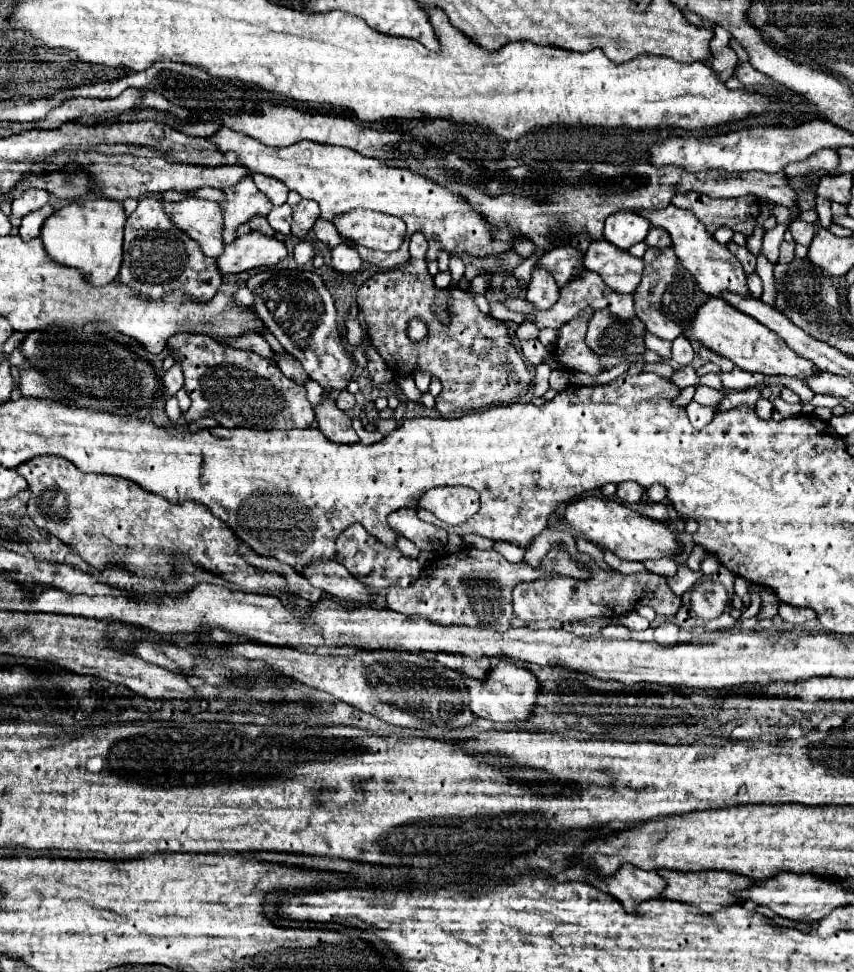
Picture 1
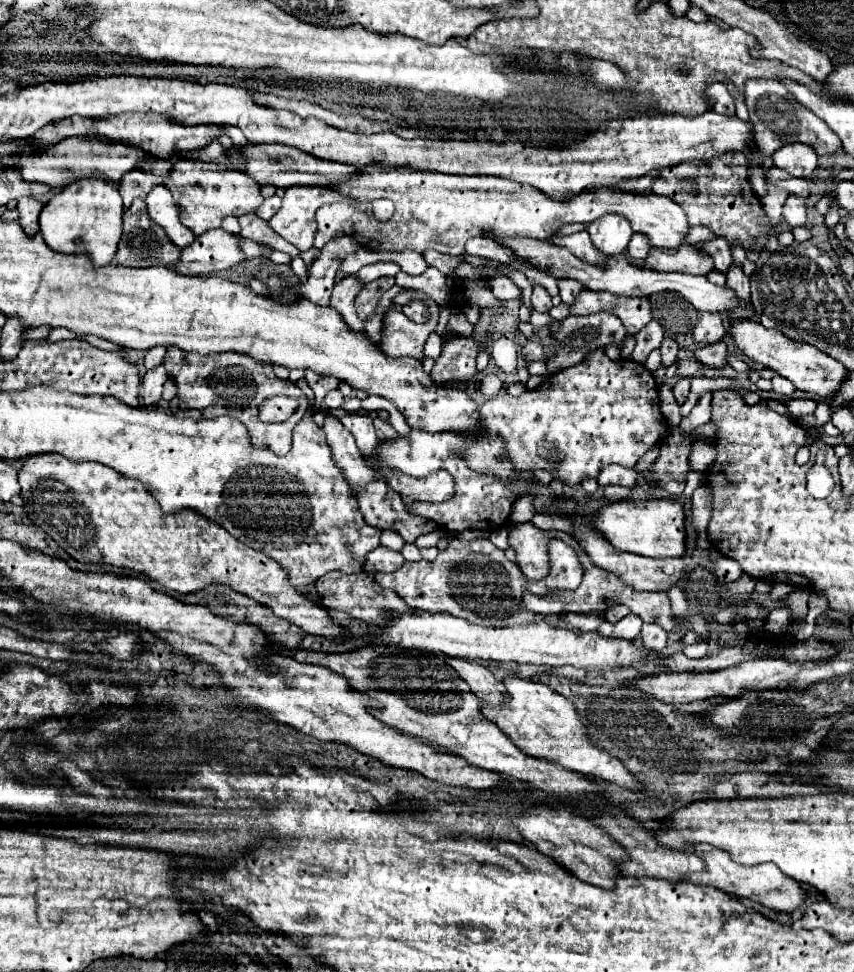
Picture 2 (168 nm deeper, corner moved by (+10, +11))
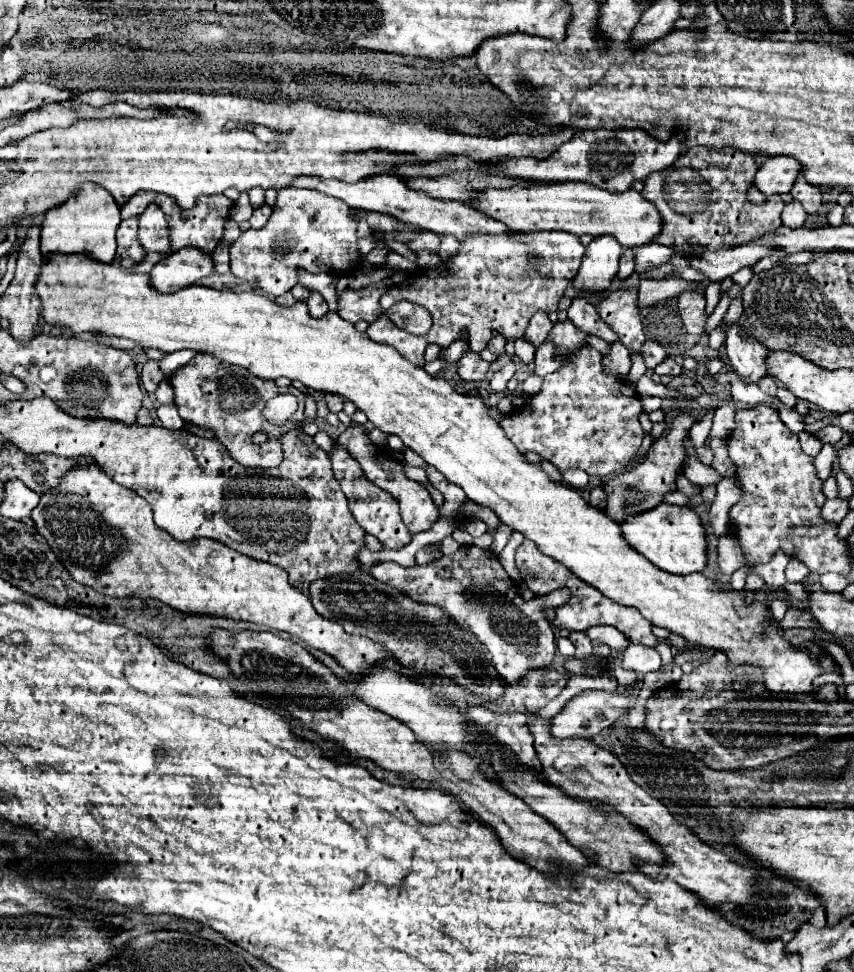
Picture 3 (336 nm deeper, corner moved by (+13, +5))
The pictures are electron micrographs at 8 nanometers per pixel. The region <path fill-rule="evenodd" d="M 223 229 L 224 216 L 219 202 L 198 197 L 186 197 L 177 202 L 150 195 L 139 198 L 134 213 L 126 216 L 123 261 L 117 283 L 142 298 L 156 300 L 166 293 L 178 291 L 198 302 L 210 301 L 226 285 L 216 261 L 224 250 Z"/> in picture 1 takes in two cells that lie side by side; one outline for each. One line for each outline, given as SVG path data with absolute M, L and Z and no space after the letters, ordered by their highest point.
M145 196L139 198L137 207L131 216L126 216L124 226L123 261L117 283L128 287L142 298L158 299L172 291L182 292L198 302L210 301L216 293L225 287L223 273L218 268L216 258L206 257L200 244L189 237L183 228L178 228L165 209L163 197Z
M186 197L177 202L166 201L163 198L163 203L174 223L178 228L183 228L183 231L197 241L201 246L201 250L205 253L206 257L217 258L224 250L223 242L223 229L224 229L224 216L222 216L221 204L216 201L207 200L198 197Z

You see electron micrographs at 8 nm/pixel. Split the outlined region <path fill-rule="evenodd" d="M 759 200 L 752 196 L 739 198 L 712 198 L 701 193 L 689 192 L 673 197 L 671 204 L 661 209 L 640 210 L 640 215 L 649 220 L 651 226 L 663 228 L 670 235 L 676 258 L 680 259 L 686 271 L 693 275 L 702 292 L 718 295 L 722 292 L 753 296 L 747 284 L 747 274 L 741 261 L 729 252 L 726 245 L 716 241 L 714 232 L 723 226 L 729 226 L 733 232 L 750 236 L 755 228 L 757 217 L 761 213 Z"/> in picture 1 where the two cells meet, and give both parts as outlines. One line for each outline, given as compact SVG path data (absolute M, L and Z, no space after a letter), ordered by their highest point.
M695 192L675 195L671 204L693 212L711 234L720 227L729 226L733 232L745 236L753 233L763 207L759 207L759 200L752 196L712 198Z
M669 204L661 209L640 210L640 215L649 220L651 226L663 228L670 235L676 258L680 259L686 271L693 275L702 292L710 295L718 295L722 292L741 295L741 297L753 296L747 284L747 274L741 261L729 252L726 245L716 241L714 234L709 233L705 225L697 219L697 216L686 209L681 209Z

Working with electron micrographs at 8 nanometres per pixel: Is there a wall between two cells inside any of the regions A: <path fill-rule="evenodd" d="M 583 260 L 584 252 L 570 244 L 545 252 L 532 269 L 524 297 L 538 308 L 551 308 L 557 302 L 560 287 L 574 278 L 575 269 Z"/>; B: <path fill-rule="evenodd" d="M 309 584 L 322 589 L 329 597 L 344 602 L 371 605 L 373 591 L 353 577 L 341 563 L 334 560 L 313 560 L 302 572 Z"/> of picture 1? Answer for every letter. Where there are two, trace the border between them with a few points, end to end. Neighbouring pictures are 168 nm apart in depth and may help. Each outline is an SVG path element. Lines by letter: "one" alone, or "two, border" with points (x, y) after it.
A: two, border (537, 266), (545, 267), (560, 286)
B: one

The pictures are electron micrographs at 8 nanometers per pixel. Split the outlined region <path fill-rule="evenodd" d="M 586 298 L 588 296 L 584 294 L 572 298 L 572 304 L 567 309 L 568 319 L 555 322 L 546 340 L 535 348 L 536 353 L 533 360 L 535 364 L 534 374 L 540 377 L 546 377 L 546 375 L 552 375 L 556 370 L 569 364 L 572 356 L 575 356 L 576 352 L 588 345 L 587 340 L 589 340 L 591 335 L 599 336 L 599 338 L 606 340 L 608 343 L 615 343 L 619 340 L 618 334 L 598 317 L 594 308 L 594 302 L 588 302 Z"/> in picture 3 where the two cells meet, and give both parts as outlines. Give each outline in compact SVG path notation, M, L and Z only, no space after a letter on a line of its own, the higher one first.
M581 294L572 298L572 304L567 309L568 319L575 324L579 330L599 336L608 343L615 343L619 340L618 334L598 317L594 302L586 300L588 296Z
M570 319L555 322L546 340L535 348L533 373L540 377L552 375L569 364L572 356L588 345L590 337L591 333L579 330Z

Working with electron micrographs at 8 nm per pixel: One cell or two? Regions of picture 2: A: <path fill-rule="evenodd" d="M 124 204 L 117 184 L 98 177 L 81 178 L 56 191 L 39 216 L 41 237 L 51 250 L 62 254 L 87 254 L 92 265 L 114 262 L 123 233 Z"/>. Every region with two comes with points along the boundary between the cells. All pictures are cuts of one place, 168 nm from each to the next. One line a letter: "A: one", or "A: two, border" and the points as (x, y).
A: one

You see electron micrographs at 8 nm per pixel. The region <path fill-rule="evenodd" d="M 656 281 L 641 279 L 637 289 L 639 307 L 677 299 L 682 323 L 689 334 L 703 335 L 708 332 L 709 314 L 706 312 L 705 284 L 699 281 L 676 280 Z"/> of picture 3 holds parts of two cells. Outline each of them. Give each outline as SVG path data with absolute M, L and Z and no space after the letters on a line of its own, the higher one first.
M667 278L663 281L641 279L637 289L639 307L663 303L668 299L677 299L677 295L691 288L696 288L699 293L704 294L705 284L702 282L676 279Z
M696 288L687 289L682 294L677 295L677 304L682 323L684 323L689 334L701 336L708 332L709 314L705 309L704 294L699 293Z

